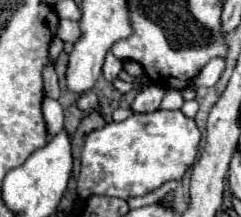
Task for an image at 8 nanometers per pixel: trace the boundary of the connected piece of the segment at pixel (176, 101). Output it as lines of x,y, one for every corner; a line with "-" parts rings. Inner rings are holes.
167,90
163,102
161,102
161,108
163,110
179,110
183,106
183,96
181,96
181,90

